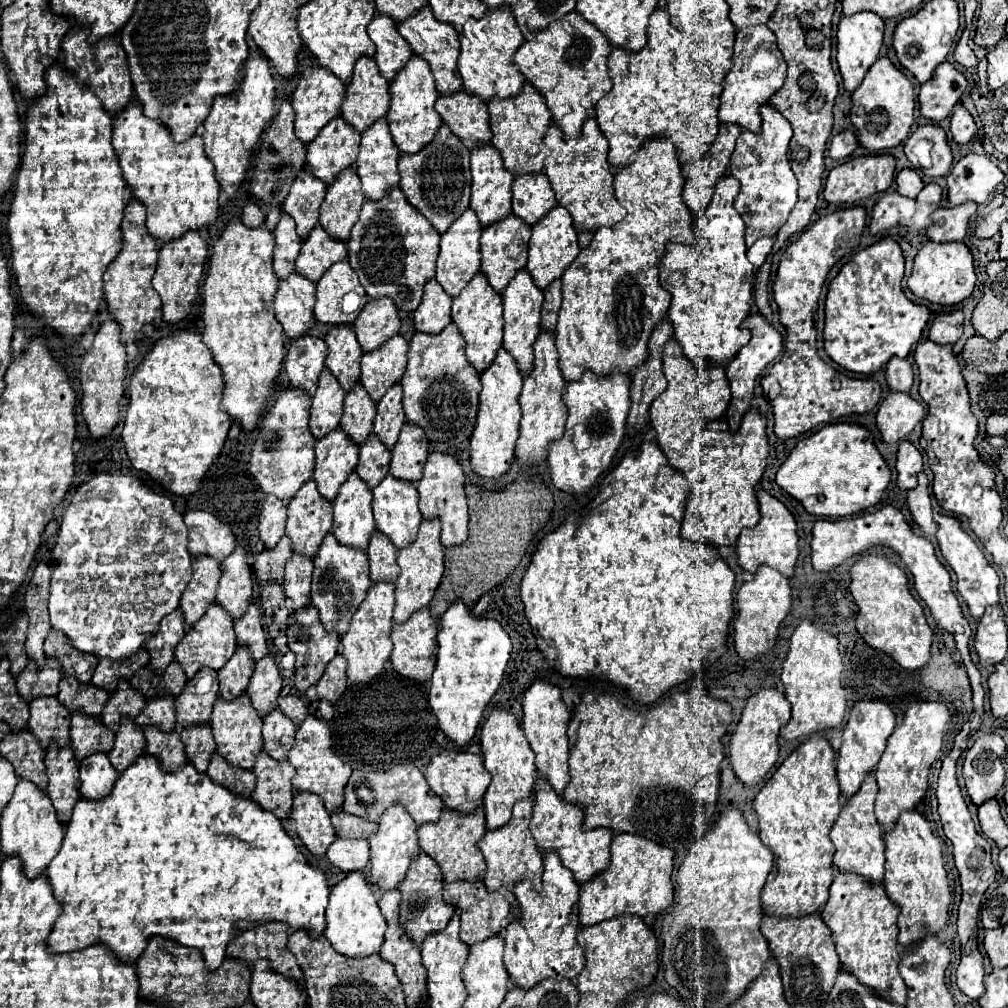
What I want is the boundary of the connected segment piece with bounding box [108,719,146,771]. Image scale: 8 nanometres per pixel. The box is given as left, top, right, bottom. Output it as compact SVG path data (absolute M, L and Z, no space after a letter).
M128 719L120 723L114 747L108 753L110 763L116 767L116 771L124 771L124 767L128 767L128 763L132 763L132 759L136 759L140 751L144 751L144 747L146 743L144 743L142 729L134 721Z

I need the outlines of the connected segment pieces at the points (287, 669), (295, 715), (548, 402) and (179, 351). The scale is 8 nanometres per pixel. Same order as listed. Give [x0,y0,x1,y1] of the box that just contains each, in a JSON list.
[[280,651,296,679],[278,693,308,725],[516,329,566,465],[122,329,232,493]]

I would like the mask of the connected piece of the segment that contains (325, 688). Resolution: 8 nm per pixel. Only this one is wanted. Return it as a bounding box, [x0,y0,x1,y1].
[316,655,348,703]

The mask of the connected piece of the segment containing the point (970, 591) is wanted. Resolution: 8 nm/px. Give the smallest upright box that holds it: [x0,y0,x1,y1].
[936,515,1000,619]

